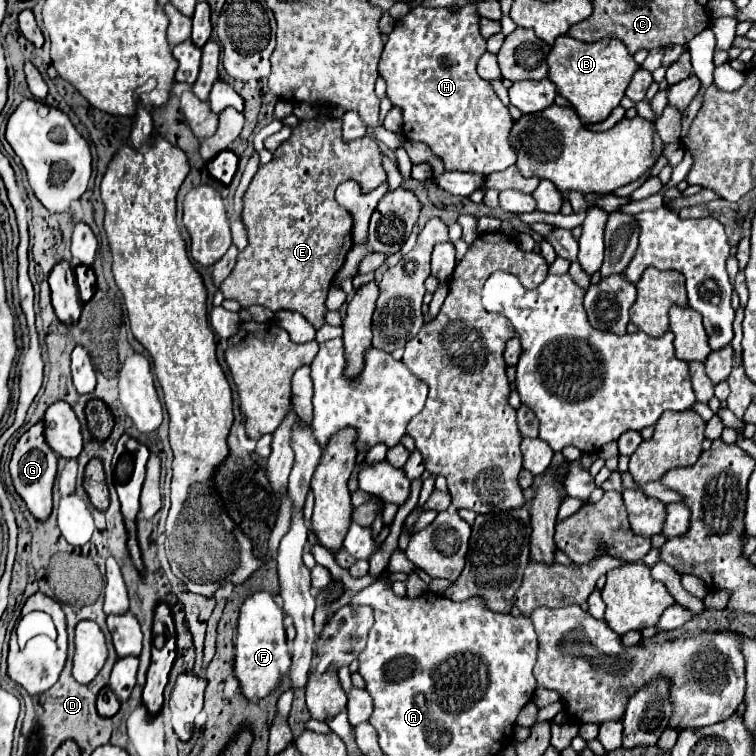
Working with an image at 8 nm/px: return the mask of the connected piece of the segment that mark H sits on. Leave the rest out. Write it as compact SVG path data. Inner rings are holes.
M474 6L458 8L458 12L452 12L450 8L412 8L402 20L396 22L394 30L390 32L388 42L384 46L384 52L382 52L382 58L380 58L378 72L386 80L388 98L392 100L394 106L400 106L402 112L404 112L404 130L402 130L402 134L404 134L406 140L428 144L432 148L432 152L442 158L446 170L480 172L482 176L488 176L488 172L498 172L498 170L506 170L508 166L512 166L516 162L516 152L508 144L508 134L510 134L510 128L512 128L512 116L510 116L508 108L502 104L502 100L496 96L496 92L488 86L488 82L484 78L480 78L478 72L476 72L476 60L486 52L486 40L478 32L478 20L480 20L480 16L478 16Z

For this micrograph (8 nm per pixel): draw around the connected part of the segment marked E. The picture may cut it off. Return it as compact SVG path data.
M338 118L330 120L304 120L300 126L292 128L292 136L282 142L274 158L260 166L256 176L252 178L248 190L242 196L242 222L248 232L248 246L238 254L234 272L220 284L224 298L234 298L242 308L252 304L266 306L272 312L292 310L300 312L316 330L326 324L326 296L328 288L342 268L348 250L352 248L352 218L348 210L338 206L334 200L334 190L338 184L346 180L358 180L364 184L364 178L376 178L376 182L368 184L380 186L386 180L386 172L380 164L380 148L374 138L364 136L360 140L344 142L342 140L342 122Z

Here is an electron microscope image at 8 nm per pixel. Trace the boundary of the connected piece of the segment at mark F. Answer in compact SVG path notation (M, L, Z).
M256 592L246 598L240 608L238 632L234 640L234 674L240 680L242 692L248 700L256 702L270 694L280 678L290 668L290 652L286 648L286 632L284 632L284 612L276 606L270 592Z

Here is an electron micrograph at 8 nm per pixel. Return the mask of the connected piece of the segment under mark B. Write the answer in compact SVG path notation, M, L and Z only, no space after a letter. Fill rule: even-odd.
M572 36L556 38L548 54L548 78L556 84L558 94L564 96L576 110L582 124L604 122L620 104L636 68L640 68L628 48L616 38L604 38L592 44L574 40Z

